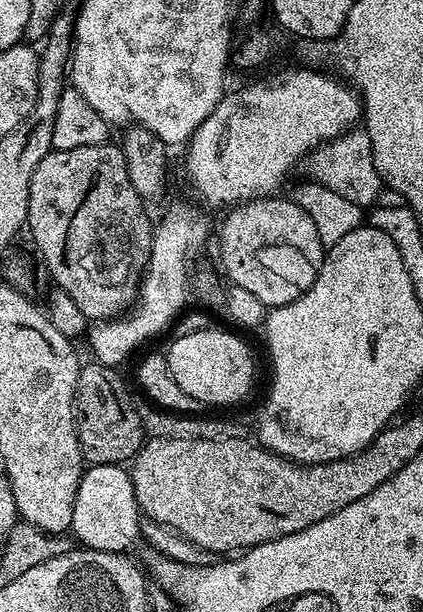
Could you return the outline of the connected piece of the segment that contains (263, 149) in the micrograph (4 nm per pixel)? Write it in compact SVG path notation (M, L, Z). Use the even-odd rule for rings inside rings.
M301 65L297 71L284 71L281 75L273 77L269 83L252 83L249 87L240 87L237 91L229 90L218 101L218 105L214 109L214 113L210 113L210 117L206 117L206 121L202 121L202 125L198 125L198 129L192 135L186 144L188 152L184 155L184 171L188 174L188 183L196 190L196 195L204 203L209 203L212 207L231 208L233 205L243 205L249 201L263 201L269 197L275 196L276 191L288 179L288 174L296 167L296 162L303 160L305 156L316 150L321 143L328 143L331 139L336 139L344 134L345 131L353 130L361 122L362 104L359 95L347 82L341 81L339 78L333 77L331 74L325 73L320 69L313 69L307 65Z

